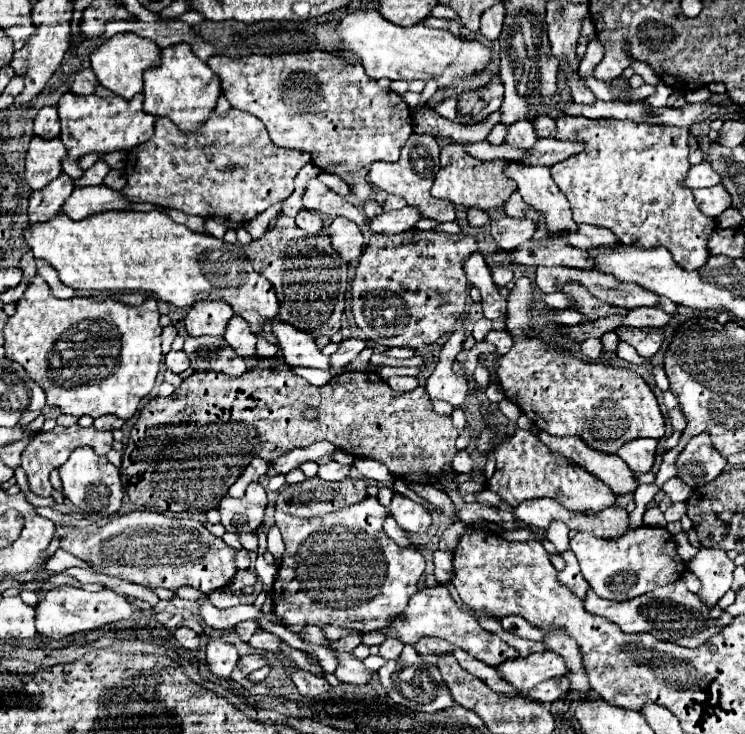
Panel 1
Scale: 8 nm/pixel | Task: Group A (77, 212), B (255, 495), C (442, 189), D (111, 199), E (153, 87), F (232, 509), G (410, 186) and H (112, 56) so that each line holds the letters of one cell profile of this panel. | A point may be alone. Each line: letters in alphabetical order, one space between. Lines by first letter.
A D
B F
C
E
G
H

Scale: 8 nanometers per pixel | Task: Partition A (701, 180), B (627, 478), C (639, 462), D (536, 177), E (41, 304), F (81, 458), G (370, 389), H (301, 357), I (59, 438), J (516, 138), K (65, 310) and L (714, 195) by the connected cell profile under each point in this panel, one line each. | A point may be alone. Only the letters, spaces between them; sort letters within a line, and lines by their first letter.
A
B
C
D
E K
F
G
H
I
J
L

